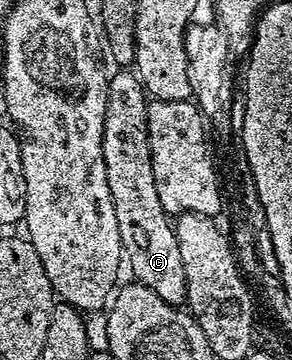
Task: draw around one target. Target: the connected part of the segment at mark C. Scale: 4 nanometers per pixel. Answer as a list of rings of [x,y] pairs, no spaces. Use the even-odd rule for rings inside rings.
[[[127,69],[117,72],[111,76],[106,103],[102,155],[109,191],[113,195],[113,207],[117,211],[123,252],[129,258],[129,265],[131,261],[131,273],[135,276],[132,278],[138,284],[161,295],[165,303],[182,306],[187,299],[185,262],[181,259],[172,214],[167,213],[161,203],[153,175],[147,121],[149,99],[142,81],[134,72]]]

